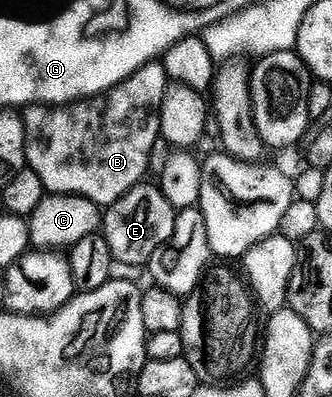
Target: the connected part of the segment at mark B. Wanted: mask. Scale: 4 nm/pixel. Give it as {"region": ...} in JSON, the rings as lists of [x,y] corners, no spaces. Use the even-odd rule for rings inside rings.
{"region":[[[152,61],[144,65],[137,73],[133,73],[123,83],[117,84],[106,92],[102,97],[96,98],[90,104],[87,115],[82,111],[79,105],[59,105],[54,109],[35,109],[30,112],[31,123],[29,119],[29,134],[27,136],[27,167],[33,173],[37,173],[37,177],[41,177],[41,185],[45,185],[45,189],[53,195],[76,195],[82,199],[93,201],[101,209],[112,207],[117,201],[121,201],[121,197],[125,197],[125,193],[129,193],[134,187],[139,186],[148,178],[147,171],[152,166],[151,154],[154,147],[161,141],[161,132],[163,129],[163,121],[165,112],[163,102],[169,90],[169,78],[164,64],[159,61]]]}

